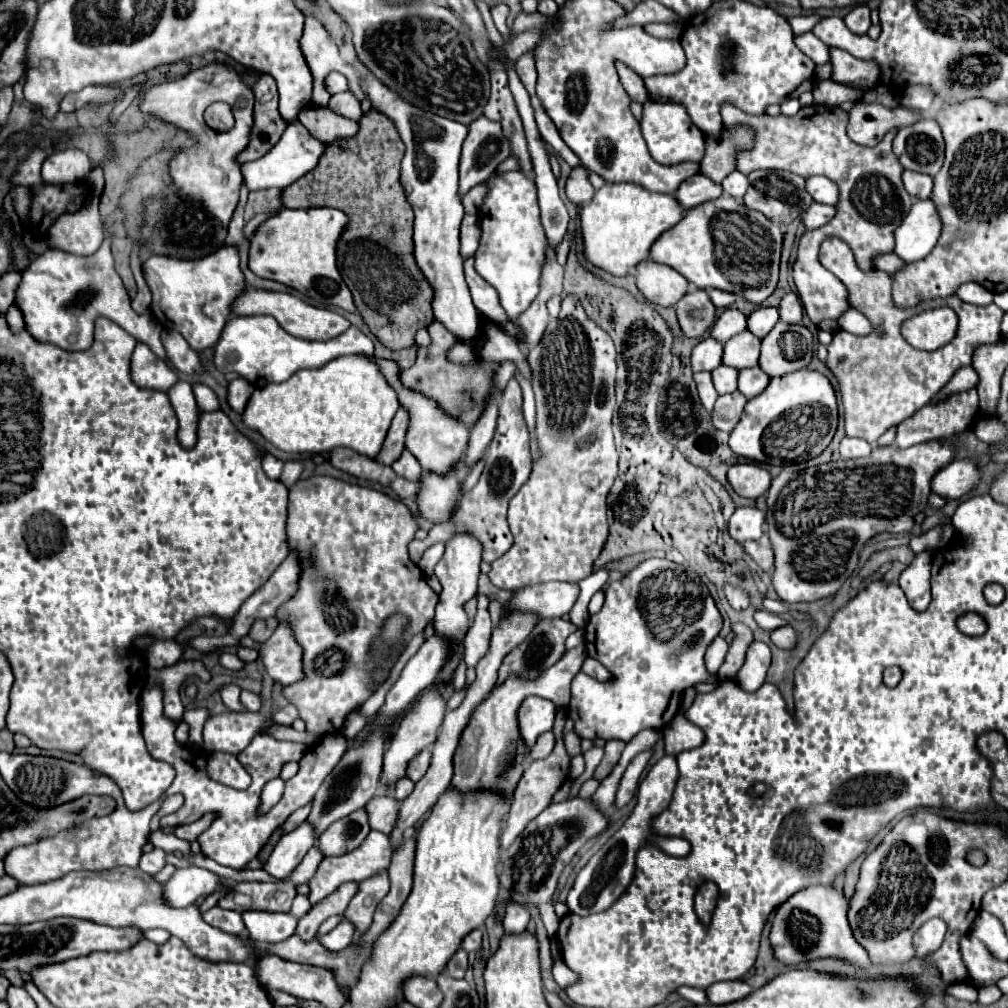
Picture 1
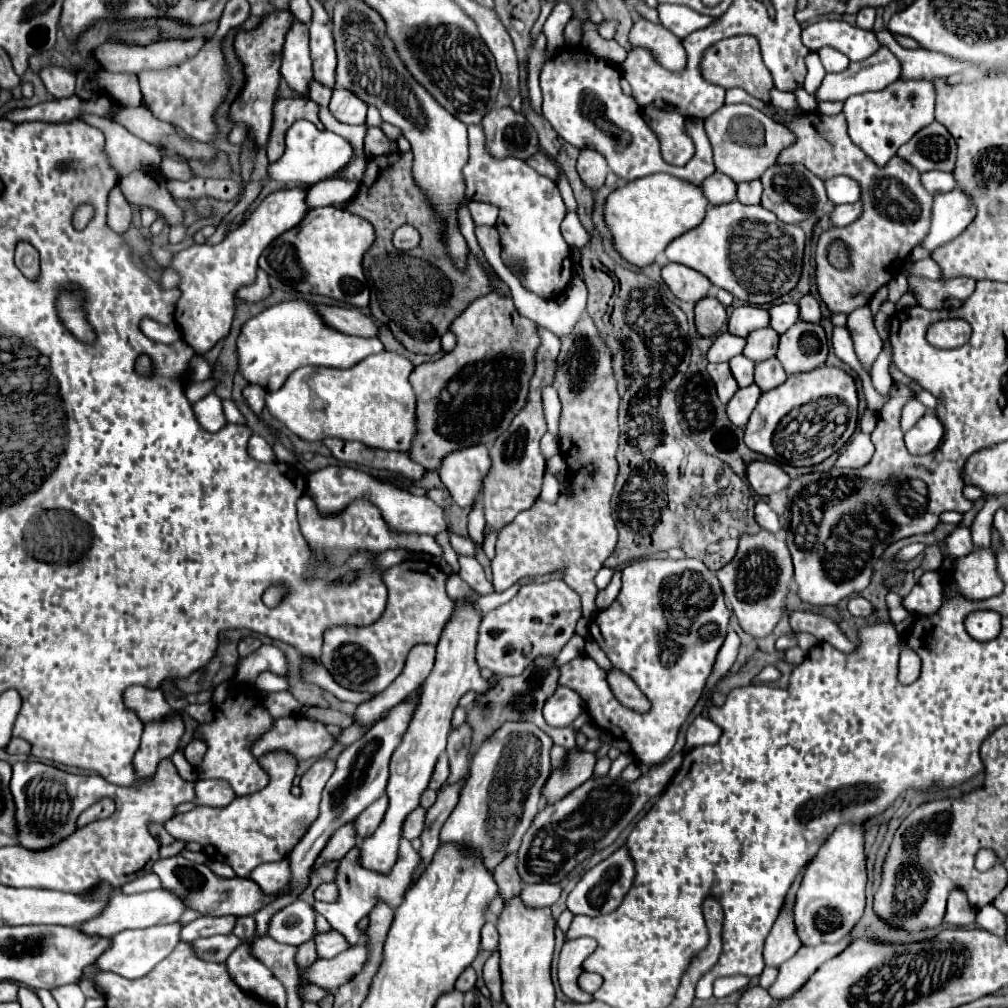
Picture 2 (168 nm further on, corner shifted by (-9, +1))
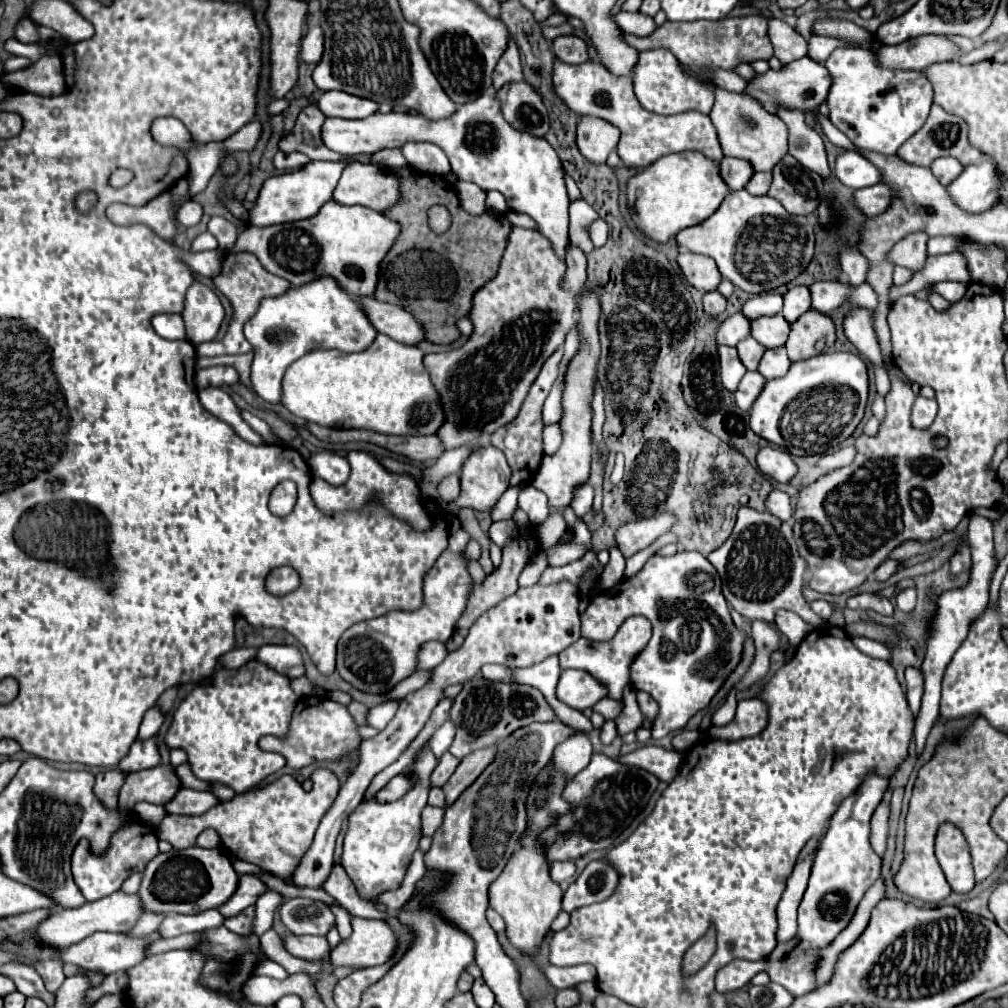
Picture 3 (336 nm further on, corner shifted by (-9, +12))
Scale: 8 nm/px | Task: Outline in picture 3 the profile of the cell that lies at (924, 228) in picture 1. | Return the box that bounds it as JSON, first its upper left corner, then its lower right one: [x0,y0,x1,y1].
[947,158,997,214]

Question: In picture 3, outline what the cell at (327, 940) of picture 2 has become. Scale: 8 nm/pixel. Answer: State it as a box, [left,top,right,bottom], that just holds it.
[283,936,329,960]

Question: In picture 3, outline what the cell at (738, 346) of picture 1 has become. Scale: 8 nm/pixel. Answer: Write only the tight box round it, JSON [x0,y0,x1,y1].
[751,314,789,348]

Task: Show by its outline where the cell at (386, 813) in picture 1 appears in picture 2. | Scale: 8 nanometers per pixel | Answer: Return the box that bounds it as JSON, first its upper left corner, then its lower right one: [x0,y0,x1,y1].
[403,807,425,841]

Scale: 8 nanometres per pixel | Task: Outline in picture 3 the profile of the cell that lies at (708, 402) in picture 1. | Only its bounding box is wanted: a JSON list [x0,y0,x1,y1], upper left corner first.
[719,346,747,392]

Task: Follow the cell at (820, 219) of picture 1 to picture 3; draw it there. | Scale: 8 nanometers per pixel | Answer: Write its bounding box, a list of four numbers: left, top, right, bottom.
[853,184,891,216]

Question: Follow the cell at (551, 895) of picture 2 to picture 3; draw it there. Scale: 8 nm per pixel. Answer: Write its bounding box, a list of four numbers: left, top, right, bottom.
[549,862,575,884]

